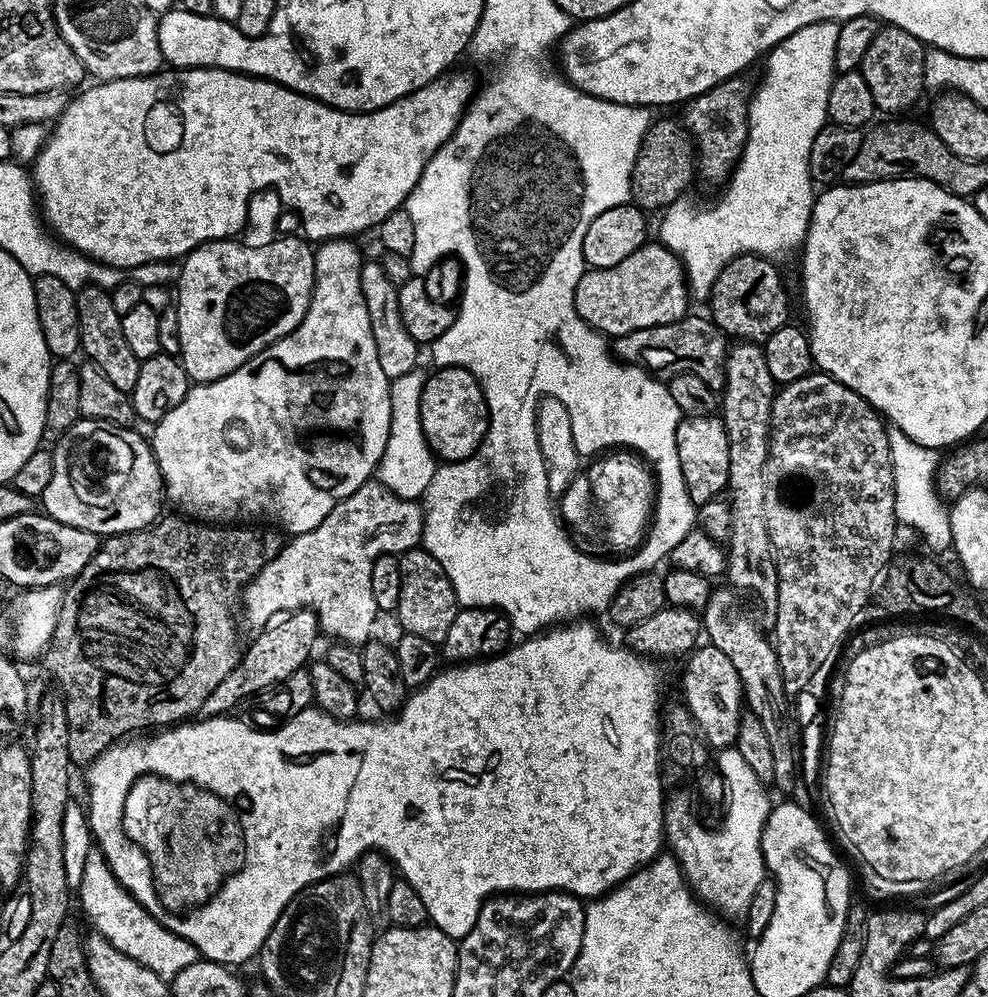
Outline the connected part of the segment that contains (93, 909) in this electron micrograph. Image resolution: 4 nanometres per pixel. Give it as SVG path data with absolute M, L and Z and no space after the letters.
M90 851L86 858L78 895L80 895L80 904L84 907L89 922L96 927L93 929L104 936L110 946L134 958L134 962L154 970L154 974L158 974L164 981L172 981L178 974L178 970L186 970L186 966L190 966L197 960L198 953L193 944L186 942L186 938L166 930L166 926L158 923L128 893L128 889L120 884L120 881L108 869L108 863L99 851Z

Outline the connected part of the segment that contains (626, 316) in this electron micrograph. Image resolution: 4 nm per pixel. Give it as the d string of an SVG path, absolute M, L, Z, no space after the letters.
M645 242L638 250L634 250L634 254L622 258L618 266L588 268L578 282L578 290L574 290L574 306L578 314L591 328L608 338L625 336L634 330L646 330L646 326L666 326L666 322L678 322L683 316L689 315L688 300L690 289L684 266L678 256L659 242Z

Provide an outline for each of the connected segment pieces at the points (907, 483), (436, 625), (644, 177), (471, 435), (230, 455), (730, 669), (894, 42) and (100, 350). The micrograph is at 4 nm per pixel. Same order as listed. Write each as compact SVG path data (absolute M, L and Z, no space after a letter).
M888 428L888 441L894 470L894 510L897 521L903 527L905 524L913 528L920 535L921 542L929 548L929 553L949 551L952 548L950 508L936 491L936 469L940 467L941 453L914 442L902 434L900 428Z
M417 546L400 556L402 570L402 594L398 594L398 606L395 619L400 619L401 629L410 634L418 634L418 638L426 638L426 642L443 645L446 633L454 618L459 614L462 605L454 594L454 586L450 586L450 578L446 578L446 570L438 563L434 554L425 552Z
M679 119L656 120L648 125L646 134L642 138L642 146L638 150L638 158L634 162L632 171L632 195L631 203L645 210L657 208L663 210L671 206L673 202L681 199L684 192L694 180L694 169L697 167L696 154L692 137L688 129Z
M436 368L433 376L429 375L424 381L421 392L421 426L422 434L430 446L433 456L444 462L465 460L478 450L484 441L488 429L488 403L484 397L482 386L474 374L465 368Z
M352 238L323 241L314 252L314 290L310 306L296 329L269 348L262 349L257 356L238 366L238 370L212 380L209 384L189 387L186 398L182 398L182 402L178 402L178 406L174 406L174 410L170 410L170 414L166 414L166 418L159 420L151 429L150 443L152 453L156 455L158 470L164 479L164 494L167 503L172 503L177 513L188 518L206 518L207 523L213 526L232 526L240 521L251 521L248 520L251 516L261 516L264 519L261 521L297 536L306 530L314 530L314 526L324 521L326 514L330 514L330 510L334 510L338 502L354 494L358 486L373 479L378 462L382 458L382 450L386 450L386 438L390 434L390 382L386 374L382 374L378 350L374 346L374 334L370 330L370 316L366 314L366 298L362 298L360 268L365 257L360 256L360 248L356 243Z
M704 642L692 649L683 664L684 677L680 680L680 688L684 691L682 703L693 716L703 741L712 750L733 747L738 738L740 718L746 711L744 687L738 678L738 670L734 670L734 662L730 662L730 658L713 644Z
M891 26L881 27L870 46L866 46L858 71L862 78L866 78L866 86L870 86L870 95L881 113L907 113L904 111L914 107L919 102L920 95L925 95L925 51L926 46L918 38L914 38L914 34L906 34L906 30Z
M84 288L76 293L76 305L78 306L78 330L80 331L80 352L106 378L110 378L110 383L118 386L118 390L131 394L134 386L138 382L138 370L140 360L134 358L130 351L126 337L122 334L122 322L119 314L114 310L111 291L107 288Z

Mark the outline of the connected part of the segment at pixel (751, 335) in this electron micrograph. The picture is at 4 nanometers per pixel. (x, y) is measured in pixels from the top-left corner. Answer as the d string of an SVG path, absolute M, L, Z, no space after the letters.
M759 254L735 256L724 267L712 287L707 307L712 307L710 319L724 331L724 335L740 342L763 345L783 324L789 323L788 292L784 280L769 257Z

